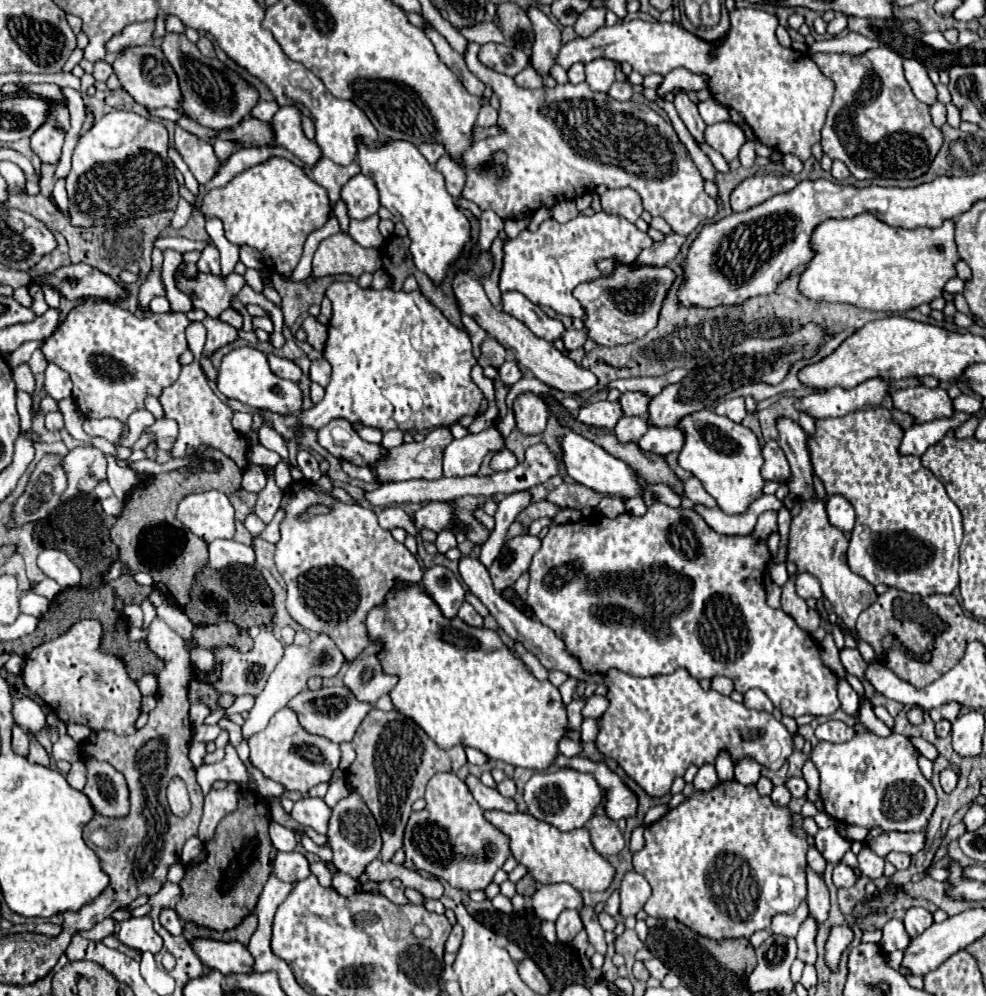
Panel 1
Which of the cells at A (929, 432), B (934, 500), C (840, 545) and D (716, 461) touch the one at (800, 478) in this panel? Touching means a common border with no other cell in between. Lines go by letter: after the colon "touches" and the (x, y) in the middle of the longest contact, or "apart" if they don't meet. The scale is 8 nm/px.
A: apart
B: touches (810, 456)
C: touches (814, 493)
D: apart

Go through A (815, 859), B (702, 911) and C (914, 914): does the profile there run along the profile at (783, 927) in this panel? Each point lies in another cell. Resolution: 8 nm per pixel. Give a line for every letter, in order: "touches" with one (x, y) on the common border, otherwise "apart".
A: apart
B: touches (781, 913)
C: apart

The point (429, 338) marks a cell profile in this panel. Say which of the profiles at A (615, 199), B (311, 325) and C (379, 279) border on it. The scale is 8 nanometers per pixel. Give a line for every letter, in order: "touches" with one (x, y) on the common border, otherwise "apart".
A: apart
B: touches (326, 338)
C: touches (379, 289)

